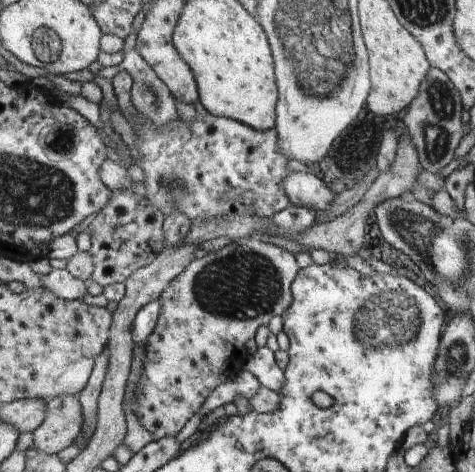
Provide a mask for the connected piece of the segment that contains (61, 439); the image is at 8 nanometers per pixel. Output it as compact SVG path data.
M79 395L58 396L47 403L44 423L34 432L34 448L52 455L76 443L84 425L84 410Z

